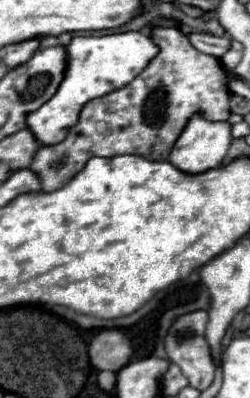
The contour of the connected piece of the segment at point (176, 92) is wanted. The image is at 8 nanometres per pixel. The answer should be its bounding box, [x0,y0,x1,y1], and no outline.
[29,27,231,191]

